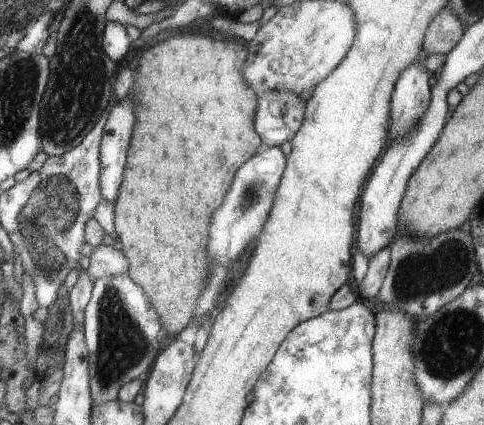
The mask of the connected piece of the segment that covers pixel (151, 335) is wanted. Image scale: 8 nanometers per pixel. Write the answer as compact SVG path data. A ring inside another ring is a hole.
M124 273L97 278L93 282L91 293L84 309L83 337L88 355L89 393L94 403L105 403L117 398L122 383L130 382L148 370L160 351L162 342L158 342L158 330L161 324L154 307L144 291L132 282Z

